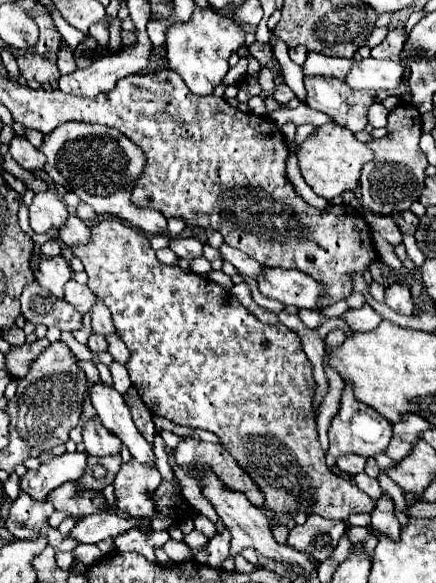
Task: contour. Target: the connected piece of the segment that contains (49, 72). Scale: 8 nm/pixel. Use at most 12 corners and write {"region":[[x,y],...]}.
{"region":[[24,53],[16,61],[26,81],[54,83],[56,64],[39,54]]}

